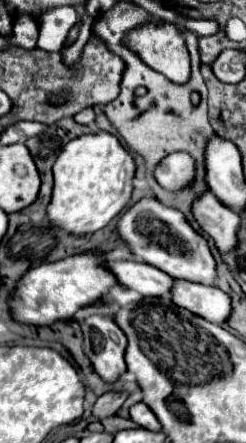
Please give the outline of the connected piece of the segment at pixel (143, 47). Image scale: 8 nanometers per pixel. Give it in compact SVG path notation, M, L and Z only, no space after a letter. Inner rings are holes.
M142 23L130 29L128 35L124 35L124 45L132 47L132 51L136 51L136 55L140 55L144 63L148 63L148 67L166 75L170 81L186 83L190 79L190 53L182 31L174 23Z

